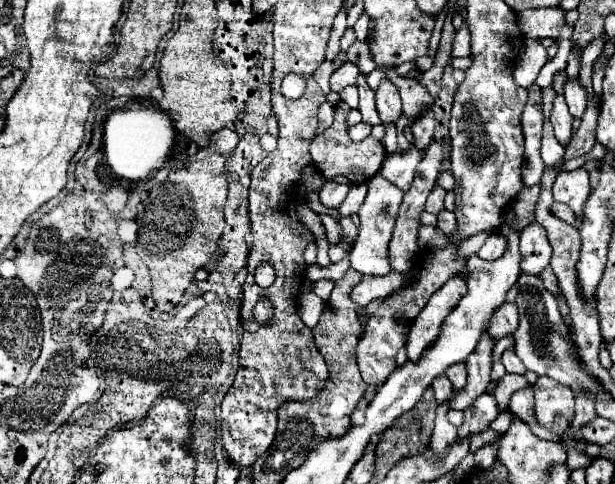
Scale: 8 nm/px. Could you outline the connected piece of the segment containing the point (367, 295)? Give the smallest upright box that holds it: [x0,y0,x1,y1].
[352,270,406,306]

